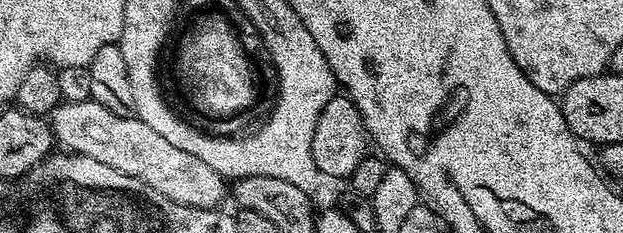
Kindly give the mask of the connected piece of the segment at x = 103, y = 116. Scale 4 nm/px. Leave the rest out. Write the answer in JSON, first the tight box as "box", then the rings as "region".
{"box":[48,99,228,209],"region":[[[93,99],[84,103],[72,103],[71,101],[63,101],[53,113],[49,114],[48,124],[54,130],[54,139],[59,146],[62,145],[63,150],[69,151],[71,154],[79,157],[87,157],[88,159],[96,159],[96,163],[105,163],[108,167],[113,167],[115,171],[120,171],[124,175],[132,175],[132,179],[140,179],[140,183],[144,183],[148,187],[152,187],[152,191],[160,191],[160,195],[164,195],[164,199],[172,199],[172,203],[180,203],[188,207],[200,207],[201,209],[216,209],[223,203],[222,200],[227,200],[228,197],[228,181],[227,178],[221,177],[216,171],[212,171],[212,167],[208,167],[208,163],[204,163],[204,159],[196,159],[196,155],[188,155],[188,151],[183,151],[180,147],[168,143],[168,139],[164,139],[164,135],[159,135],[158,132],[152,131],[152,127],[148,127],[148,123],[144,123],[139,117],[121,117],[108,111],[108,107],[100,107],[100,103],[96,103]]]}

